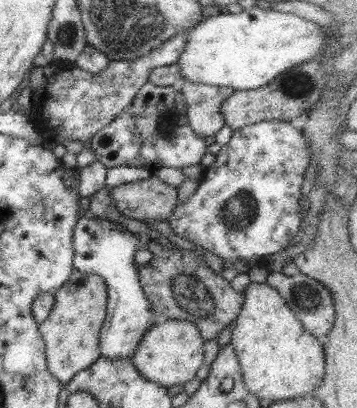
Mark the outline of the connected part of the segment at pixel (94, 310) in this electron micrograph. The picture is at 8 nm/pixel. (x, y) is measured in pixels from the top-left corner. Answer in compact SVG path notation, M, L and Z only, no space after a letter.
M75 269L66 284L55 290L53 309L47 320L39 325L39 334L45 341L48 370L61 381L61 386L67 385L75 374L86 370L100 358L99 335L107 316L107 300L103 278Z

